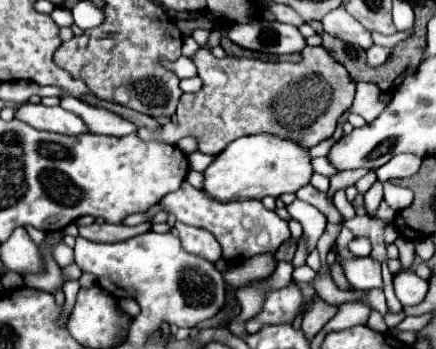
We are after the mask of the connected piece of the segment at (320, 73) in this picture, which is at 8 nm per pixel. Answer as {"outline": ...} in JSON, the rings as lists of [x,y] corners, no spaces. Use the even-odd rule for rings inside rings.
{"outline":[[[322,47],[322,55],[314,51],[304,53],[302,61],[298,63],[274,63],[274,61],[260,61],[260,59],[246,59],[246,57],[230,57],[216,59],[208,49],[198,49],[192,61],[198,67],[198,77],[202,79],[202,89],[198,93],[184,93],[178,111],[176,123],[166,123],[158,129],[138,129],[138,137],[144,141],[162,139],[166,143],[176,145],[178,139],[194,135],[198,139],[198,151],[206,155],[218,155],[226,143],[232,143],[238,137],[254,135],[254,133],[272,133],[282,135],[282,139],[300,139],[304,147],[314,147],[320,141],[332,137],[336,129],[338,117],[352,105],[356,83],[350,79],[348,71]]]}

